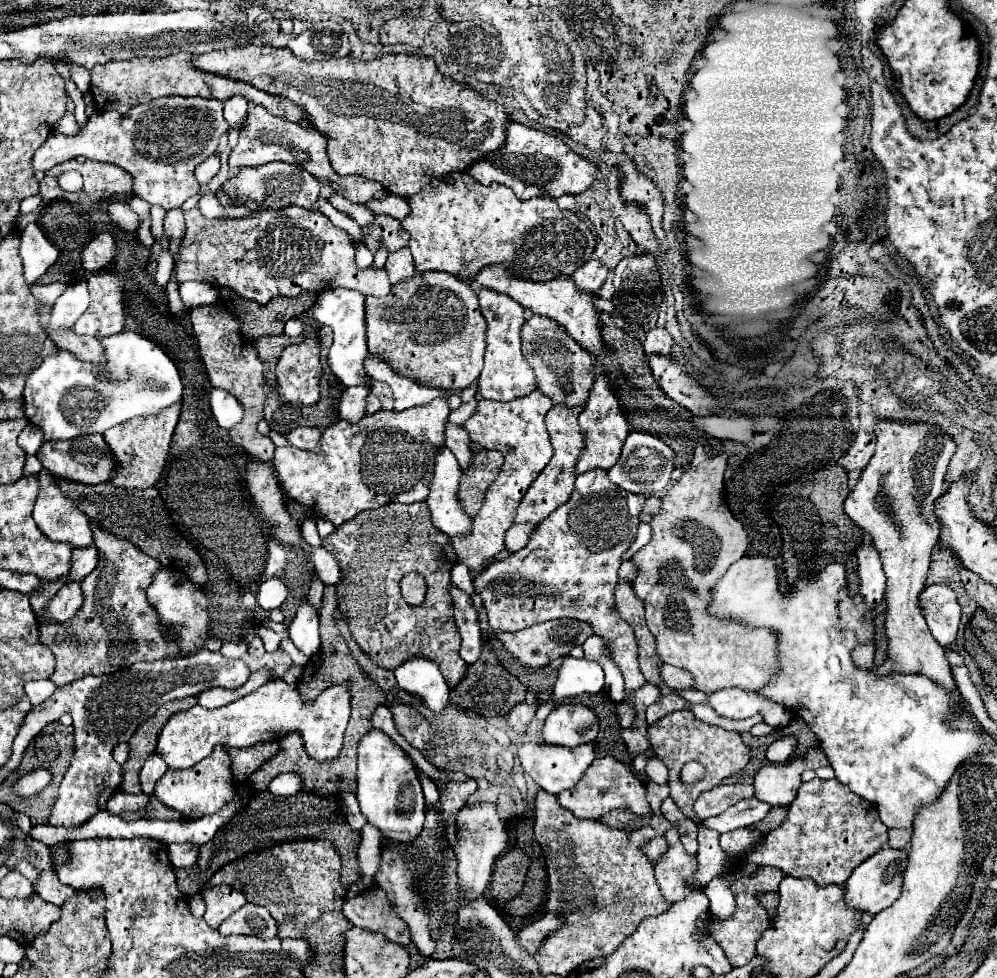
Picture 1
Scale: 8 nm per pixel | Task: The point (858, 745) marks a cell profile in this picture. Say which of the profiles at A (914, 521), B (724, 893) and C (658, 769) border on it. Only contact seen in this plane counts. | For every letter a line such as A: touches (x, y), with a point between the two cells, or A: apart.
A: touches (928, 679)
B: apart
C: apart

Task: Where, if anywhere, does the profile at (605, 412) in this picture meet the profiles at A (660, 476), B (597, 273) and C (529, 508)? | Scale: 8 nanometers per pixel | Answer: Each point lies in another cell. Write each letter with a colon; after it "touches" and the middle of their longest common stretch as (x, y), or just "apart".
A: touches (620, 453)
B: apart
C: touches (582, 439)

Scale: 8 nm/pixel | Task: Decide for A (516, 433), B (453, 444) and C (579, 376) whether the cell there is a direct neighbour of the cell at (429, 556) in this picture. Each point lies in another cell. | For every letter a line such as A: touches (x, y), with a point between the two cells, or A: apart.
A: touches (454, 549)
B: apart
C: apart

